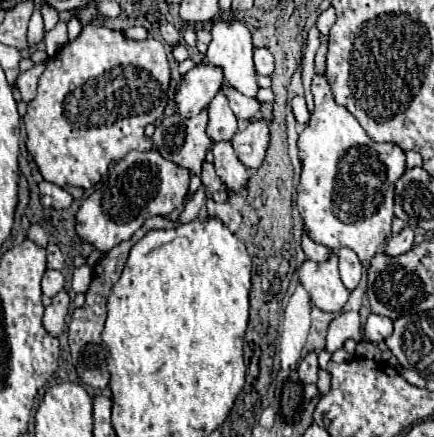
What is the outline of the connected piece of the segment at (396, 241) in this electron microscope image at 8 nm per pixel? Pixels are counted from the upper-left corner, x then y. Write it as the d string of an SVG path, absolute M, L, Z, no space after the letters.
M404 228L400 234L392 236L392 238L386 242L384 254L386 254L388 258L396 258L396 256L408 252L408 250L412 248L412 244L414 244L414 232L412 232L412 228Z

